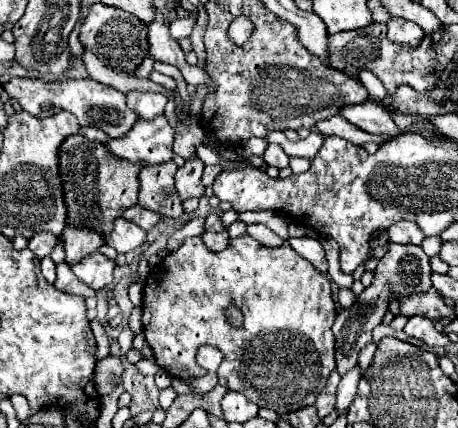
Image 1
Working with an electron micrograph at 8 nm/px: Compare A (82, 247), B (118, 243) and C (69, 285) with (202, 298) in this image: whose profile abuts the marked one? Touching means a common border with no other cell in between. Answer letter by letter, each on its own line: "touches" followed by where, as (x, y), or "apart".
A: apart
B: apart
C: apart

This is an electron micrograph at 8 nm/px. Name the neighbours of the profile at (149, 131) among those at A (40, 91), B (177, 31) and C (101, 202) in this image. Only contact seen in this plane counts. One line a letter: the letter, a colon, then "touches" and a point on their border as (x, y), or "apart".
A: touches (126, 134)
B: apart
C: touches (121, 157)

